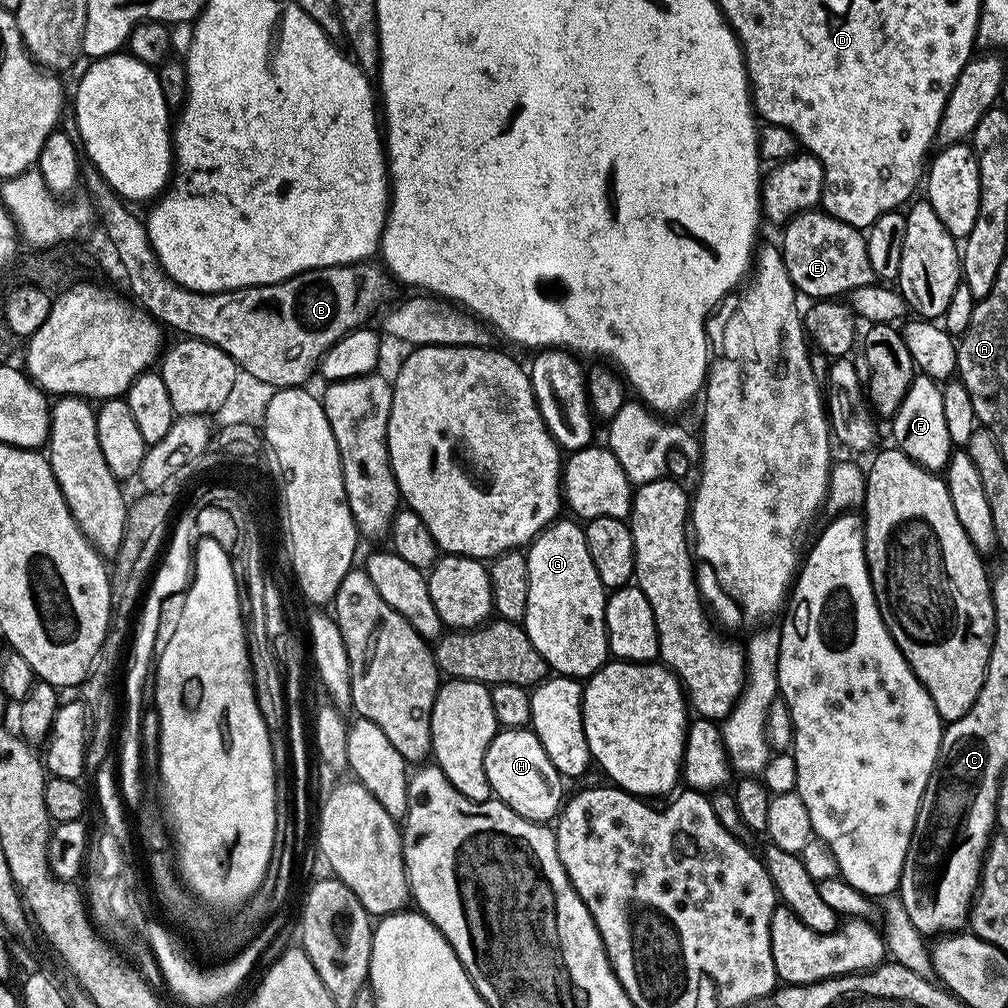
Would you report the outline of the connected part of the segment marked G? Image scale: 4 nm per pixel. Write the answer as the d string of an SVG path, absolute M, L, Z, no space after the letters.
M564 519L549 524L527 545L530 598L526 598L522 623L534 650L542 654L553 673L587 678L610 660L606 630L609 593L594 570L583 527L575 519Z

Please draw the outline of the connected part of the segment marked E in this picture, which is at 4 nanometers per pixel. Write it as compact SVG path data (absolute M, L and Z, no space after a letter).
M823 210L799 212L783 225L782 231L784 231L784 237L778 240L778 247L786 262L786 274L790 274L790 282L794 282L797 293L801 297L809 296L807 299L812 302L844 298L855 288L871 284L877 279L867 254L867 235L861 229L834 218L828 212Z

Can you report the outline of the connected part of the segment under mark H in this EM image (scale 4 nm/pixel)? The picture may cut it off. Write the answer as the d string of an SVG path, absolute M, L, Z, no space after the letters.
M506 728L497 731L490 742L484 759L486 778L492 787L493 797L501 800L514 814L537 822L555 821L565 799L565 777L546 758L542 742L528 728Z

